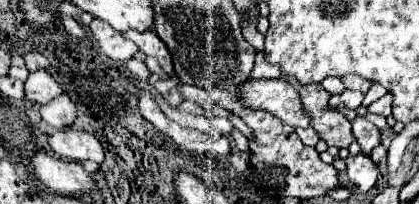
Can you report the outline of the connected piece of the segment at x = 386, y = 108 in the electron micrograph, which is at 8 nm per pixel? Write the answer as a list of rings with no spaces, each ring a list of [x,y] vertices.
[[[387,93],[367,107],[368,112],[388,117],[392,112],[393,96]]]

